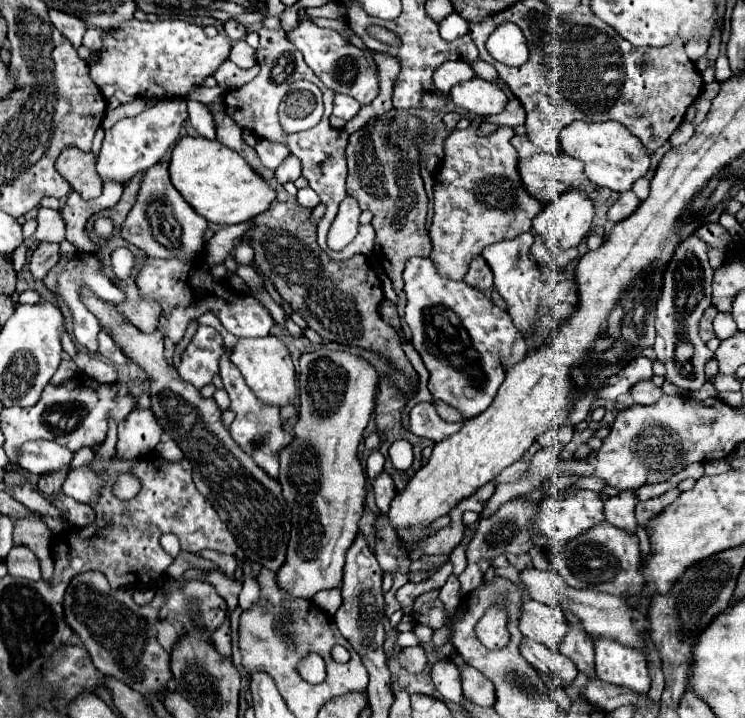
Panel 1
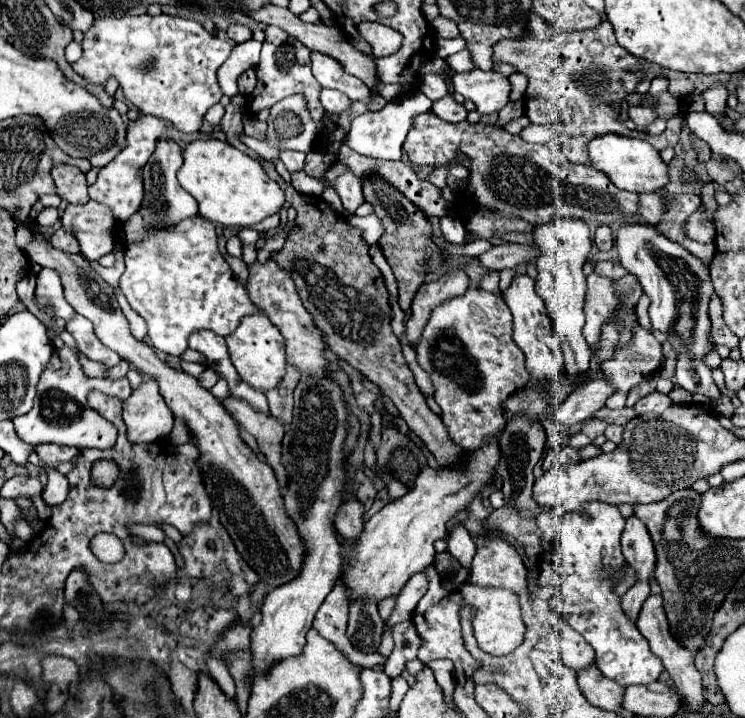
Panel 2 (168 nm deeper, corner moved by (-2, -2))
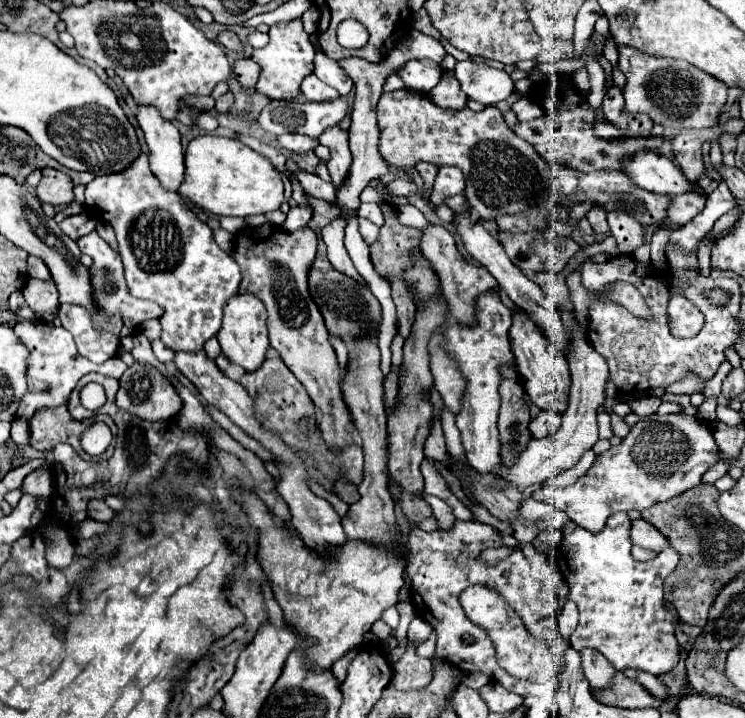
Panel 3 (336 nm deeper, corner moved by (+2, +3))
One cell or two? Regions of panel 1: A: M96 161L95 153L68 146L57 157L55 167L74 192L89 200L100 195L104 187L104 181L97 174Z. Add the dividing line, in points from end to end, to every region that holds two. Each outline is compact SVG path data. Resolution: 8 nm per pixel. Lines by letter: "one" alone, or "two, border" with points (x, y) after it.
A: one

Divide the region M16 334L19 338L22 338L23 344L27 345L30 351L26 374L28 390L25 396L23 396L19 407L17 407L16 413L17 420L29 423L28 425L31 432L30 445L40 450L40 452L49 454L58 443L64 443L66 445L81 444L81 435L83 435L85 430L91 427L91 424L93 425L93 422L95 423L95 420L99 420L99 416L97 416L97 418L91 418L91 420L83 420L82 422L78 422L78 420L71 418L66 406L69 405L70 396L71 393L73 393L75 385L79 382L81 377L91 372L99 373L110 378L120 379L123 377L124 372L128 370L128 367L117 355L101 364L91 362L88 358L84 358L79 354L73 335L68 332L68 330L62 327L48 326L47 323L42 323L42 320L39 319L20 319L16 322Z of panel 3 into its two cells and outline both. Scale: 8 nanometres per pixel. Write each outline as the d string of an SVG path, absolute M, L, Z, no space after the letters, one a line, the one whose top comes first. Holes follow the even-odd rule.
M20 319L16 322L16 334L29 348L26 381L28 390L17 407L16 419L29 423L42 409L58 409L69 405L71 393L79 379L87 373L95 372L110 378L120 379L128 370L125 362L115 355L101 364L91 362L79 354L73 335L62 327L48 326L39 319Z
M65 406L38 410L28 424L31 432L30 445L49 454L58 443L81 444L81 435L95 420L99 420L99 416L78 422L71 418Z

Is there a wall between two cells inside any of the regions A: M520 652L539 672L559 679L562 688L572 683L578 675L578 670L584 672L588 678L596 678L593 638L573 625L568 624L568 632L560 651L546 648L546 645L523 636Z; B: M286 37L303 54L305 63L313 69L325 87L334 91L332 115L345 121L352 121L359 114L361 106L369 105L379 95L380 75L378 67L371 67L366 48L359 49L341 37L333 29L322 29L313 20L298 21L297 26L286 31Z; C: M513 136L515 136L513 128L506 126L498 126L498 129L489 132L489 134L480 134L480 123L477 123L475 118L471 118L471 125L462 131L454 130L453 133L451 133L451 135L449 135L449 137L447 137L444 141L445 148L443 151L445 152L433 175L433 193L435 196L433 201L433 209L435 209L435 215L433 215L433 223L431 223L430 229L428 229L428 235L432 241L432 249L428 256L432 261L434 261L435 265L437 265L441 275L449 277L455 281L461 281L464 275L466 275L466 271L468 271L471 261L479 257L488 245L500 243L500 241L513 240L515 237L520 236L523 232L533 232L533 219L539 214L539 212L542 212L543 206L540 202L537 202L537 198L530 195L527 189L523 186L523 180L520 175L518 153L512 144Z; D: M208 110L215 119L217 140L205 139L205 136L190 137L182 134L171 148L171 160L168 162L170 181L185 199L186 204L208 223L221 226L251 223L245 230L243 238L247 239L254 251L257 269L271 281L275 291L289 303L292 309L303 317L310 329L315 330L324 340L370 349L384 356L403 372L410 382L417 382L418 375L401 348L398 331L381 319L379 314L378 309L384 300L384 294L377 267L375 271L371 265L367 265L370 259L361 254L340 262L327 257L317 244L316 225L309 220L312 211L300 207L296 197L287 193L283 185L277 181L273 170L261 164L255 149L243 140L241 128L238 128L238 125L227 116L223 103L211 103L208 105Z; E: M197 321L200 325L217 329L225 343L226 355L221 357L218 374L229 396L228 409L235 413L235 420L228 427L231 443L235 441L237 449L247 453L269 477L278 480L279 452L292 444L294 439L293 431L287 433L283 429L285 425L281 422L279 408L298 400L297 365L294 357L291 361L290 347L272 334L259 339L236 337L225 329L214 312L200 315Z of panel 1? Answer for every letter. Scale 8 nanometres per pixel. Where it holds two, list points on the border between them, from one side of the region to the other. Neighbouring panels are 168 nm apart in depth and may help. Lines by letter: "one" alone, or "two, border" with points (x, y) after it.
A: two, border (559, 651), (575, 665), (577, 670)
B: two, border (336, 94), (338, 92), (348, 94), (361, 105)
C: one
D: two, border (218, 139), (221, 144), (234, 150), (275, 193), (268, 207), (259, 212), (251, 222)
E: two, border (240, 338), (229, 352), (230, 361), (244, 383), (264, 404), (275, 405), (278, 408)

